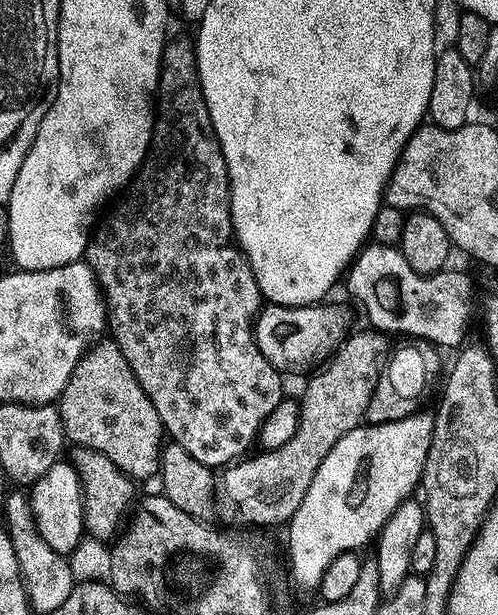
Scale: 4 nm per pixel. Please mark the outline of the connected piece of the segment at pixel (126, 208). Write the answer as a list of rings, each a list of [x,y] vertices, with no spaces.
[[[165,56],[160,68],[158,116],[156,131],[152,135],[152,147],[123,197],[124,202],[112,213],[108,234],[97,232],[91,238],[86,264],[95,273],[106,298],[110,325],[116,328],[115,344],[120,346],[126,363],[130,363],[138,383],[147,391],[148,398],[156,401],[160,397],[156,390],[156,365],[164,364],[152,361],[152,357],[160,357],[160,345],[164,345],[164,354],[168,358],[176,359],[179,353],[195,345],[204,345],[215,337],[224,337],[231,329],[240,333],[229,345],[206,354],[200,366],[196,365],[186,371],[179,378],[179,387],[168,387],[167,396],[200,397],[200,413],[164,411],[160,415],[165,434],[175,444],[186,447],[186,451],[190,451],[190,455],[207,469],[223,470],[253,452],[252,444],[257,444],[260,428],[280,406],[280,402],[285,400],[286,393],[280,382],[281,374],[260,354],[248,334],[250,326],[261,313],[262,298],[258,279],[245,259],[244,252],[236,244],[228,168],[214,131],[214,123],[210,119],[195,56]]]

